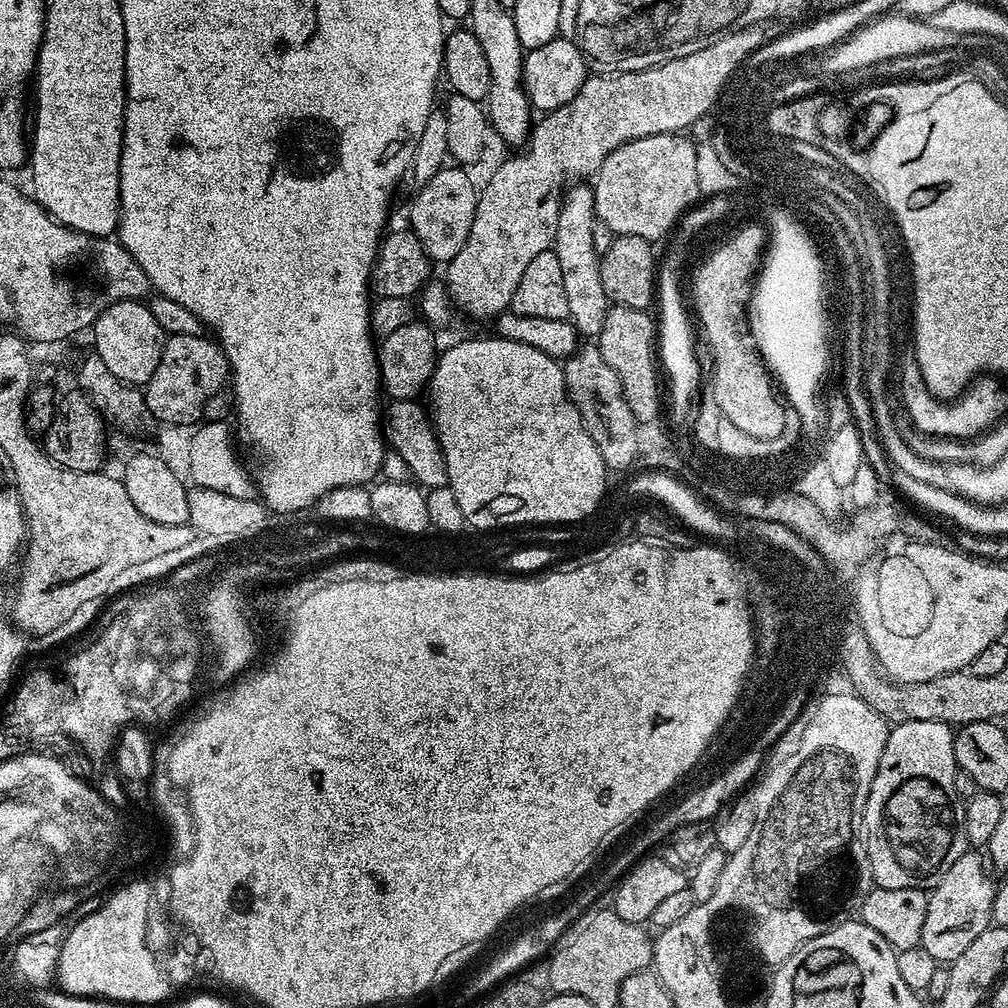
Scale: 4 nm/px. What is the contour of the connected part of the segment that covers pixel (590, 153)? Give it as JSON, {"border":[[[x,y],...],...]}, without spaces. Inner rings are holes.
{"border":[[[674,58],[667,60],[665,64],[655,64],[654,67],[641,72],[600,74],[604,76],[592,74],[585,80],[578,94],[574,94],[574,98],[566,102],[566,106],[555,108],[554,111],[535,121],[526,147],[517,151],[520,152],[517,156],[502,161],[493,170],[492,177],[485,182],[484,188],[482,184],[476,197],[476,217],[474,226],[470,226],[470,238],[466,238],[466,246],[462,246],[462,250],[458,250],[458,254],[454,254],[454,258],[447,261],[447,292],[452,304],[459,311],[461,308],[466,315],[473,316],[476,320],[489,319],[491,321],[500,313],[511,309],[514,290],[518,290],[518,282],[522,279],[522,273],[525,272],[528,263],[538,254],[547,252],[553,247],[562,203],[562,189],[565,187],[564,176],[569,176],[572,182],[588,178],[584,176],[590,175],[591,177],[599,173],[600,167],[604,165],[604,159],[622,145],[638,138],[657,136],[667,132],[683,133],[692,127],[692,123],[688,121],[688,114],[692,114],[696,120],[704,116],[702,110],[705,110],[704,106],[708,104],[708,100],[716,99],[702,98],[700,92],[712,90],[712,92],[723,93],[726,85],[722,82],[714,82],[714,78],[710,78],[710,82],[702,80],[702,84],[696,76],[688,80],[688,70],[690,66],[686,58]],[[690,82],[696,84],[692,86],[694,88],[692,110],[688,110],[690,108],[690,100],[688,100]]]}

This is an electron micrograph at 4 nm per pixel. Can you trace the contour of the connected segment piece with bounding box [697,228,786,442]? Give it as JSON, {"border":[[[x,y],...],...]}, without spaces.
{"border":[[[756,228],[748,229],[743,236],[736,237],[702,271],[697,296],[701,315],[707,325],[702,336],[708,339],[712,364],[716,367],[710,376],[717,383],[714,391],[719,393],[719,404],[723,404],[727,416],[739,429],[746,430],[749,437],[759,442],[771,442],[781,439],[786,408],[764,365],[760,349],[756,347],[748,320],[744,317],[744,311],[748,309],[744,300],[750,291],[753,267],[762,259],[765,251],[760,241],[761,234]]]}

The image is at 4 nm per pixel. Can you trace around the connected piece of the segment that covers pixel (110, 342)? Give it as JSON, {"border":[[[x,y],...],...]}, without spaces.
{"border":[[[120,300],[117,304],[112,304],[97,318],[95,332],[95,355],[100,356],[102,362],[106,362],[106,370],[110,370],[114,378],[122,378],[122,382],[137,386],[150,382],[158,366],[158,358],[162,358],[166,334],[162,326],[158,326],[147,303],[139,300]]]}

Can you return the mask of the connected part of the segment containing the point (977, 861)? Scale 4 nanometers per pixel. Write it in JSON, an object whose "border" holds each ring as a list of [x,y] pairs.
{"border":[[[969,850],[942,874],[936,887],[931,889],[926,906],[926,922],[922,925],[920,948],[936,960],[951,962],[992,924],[992,907],[997,881],[992,880],[989,865],[979,851]]]}

